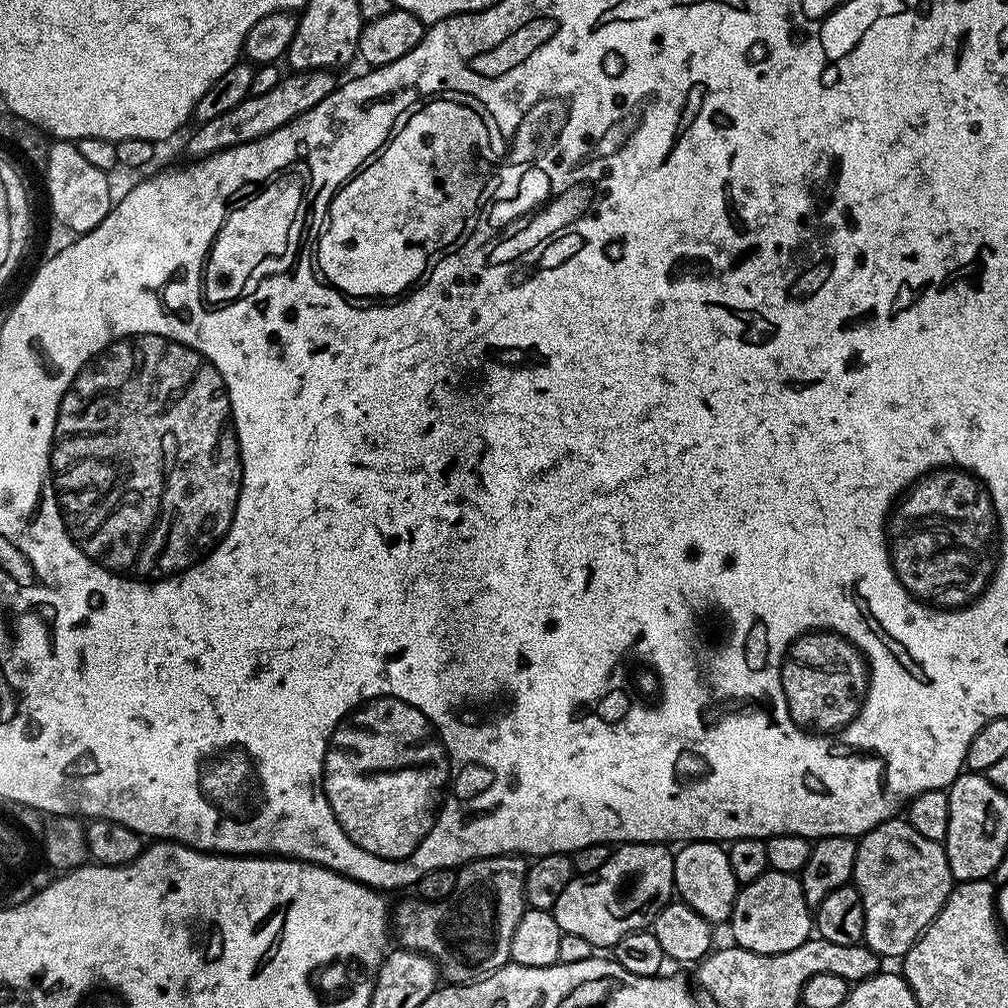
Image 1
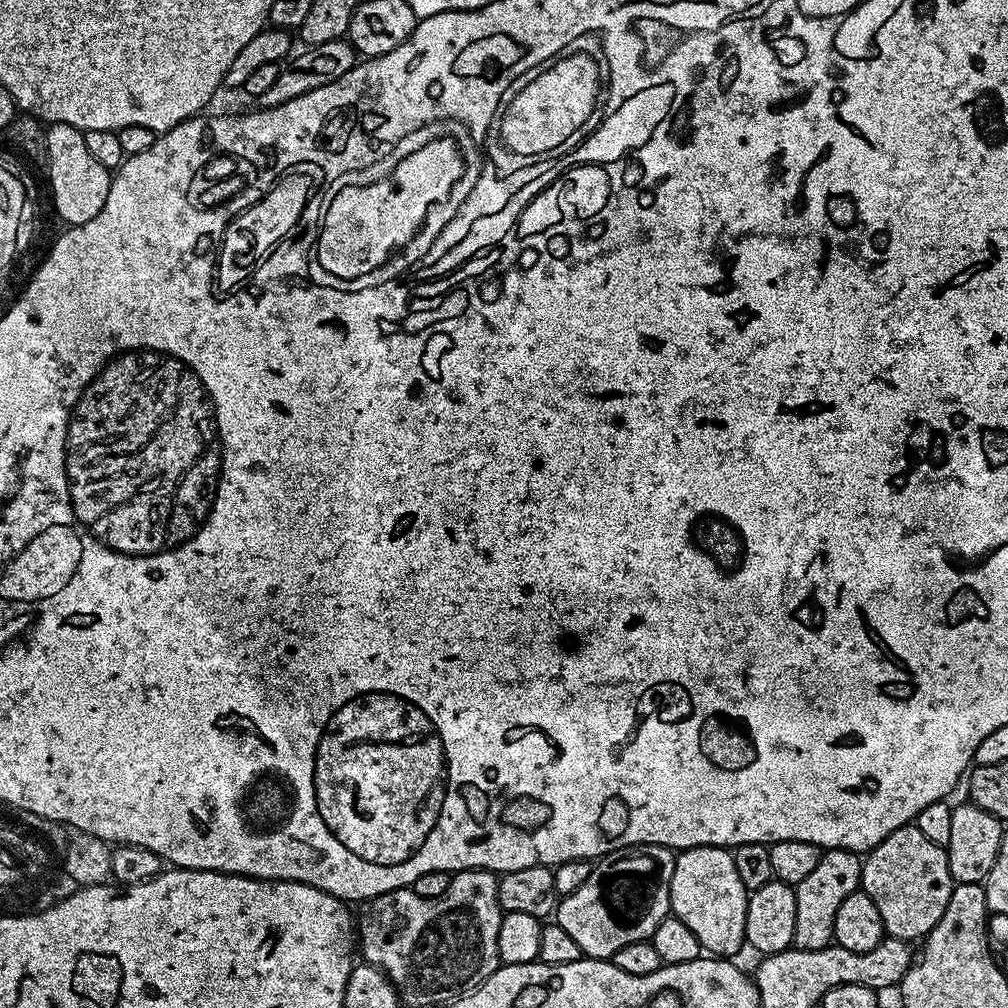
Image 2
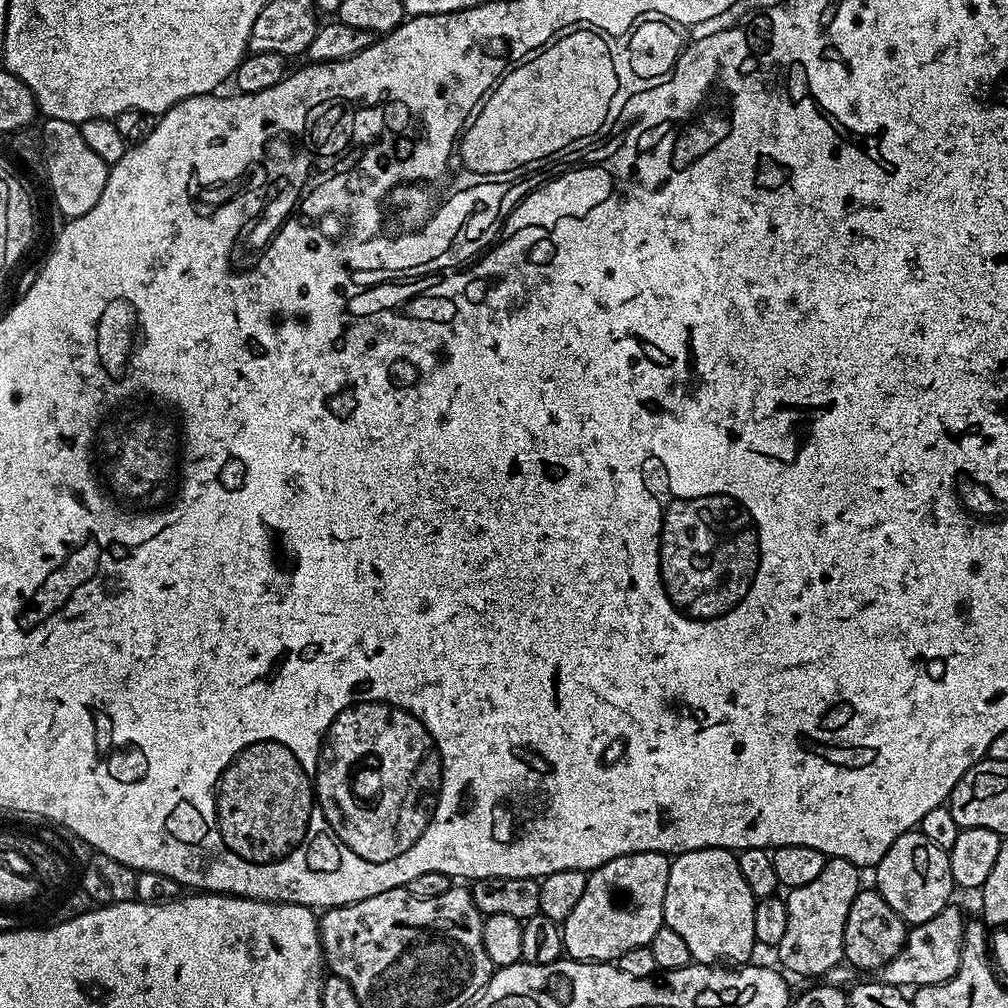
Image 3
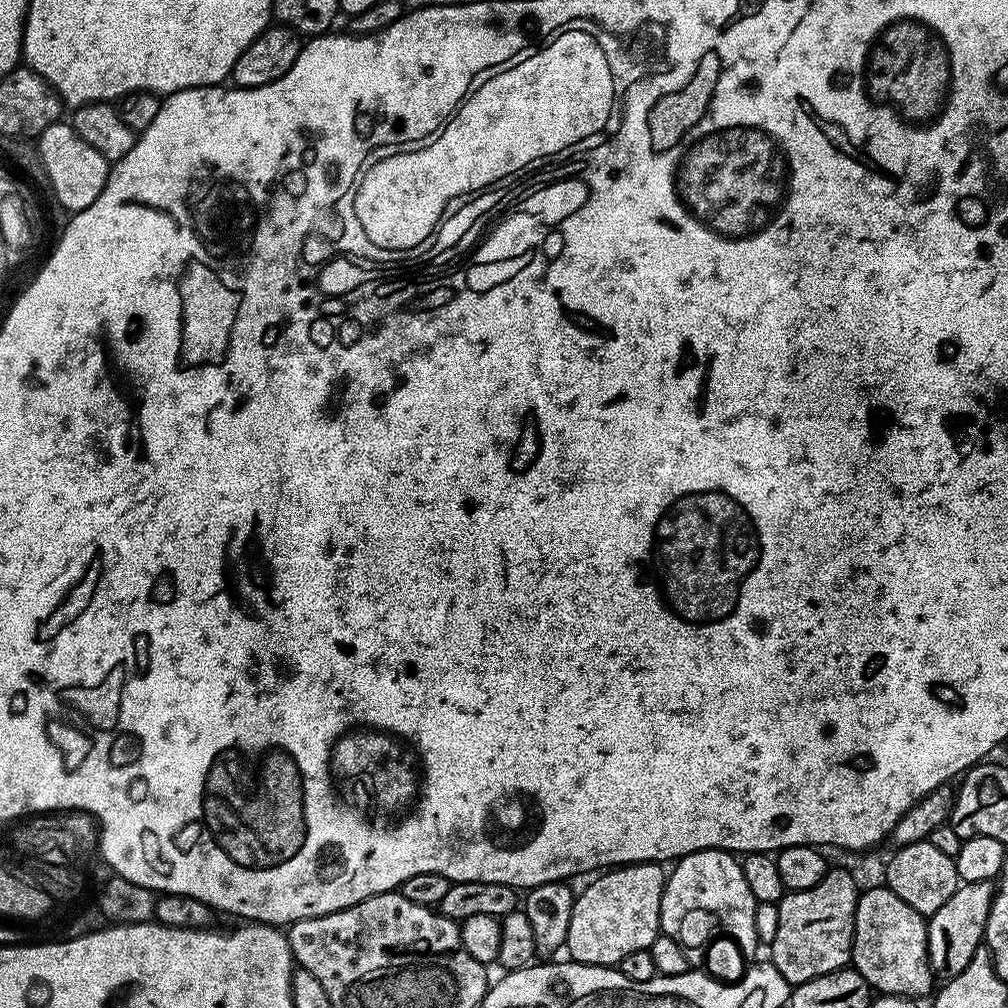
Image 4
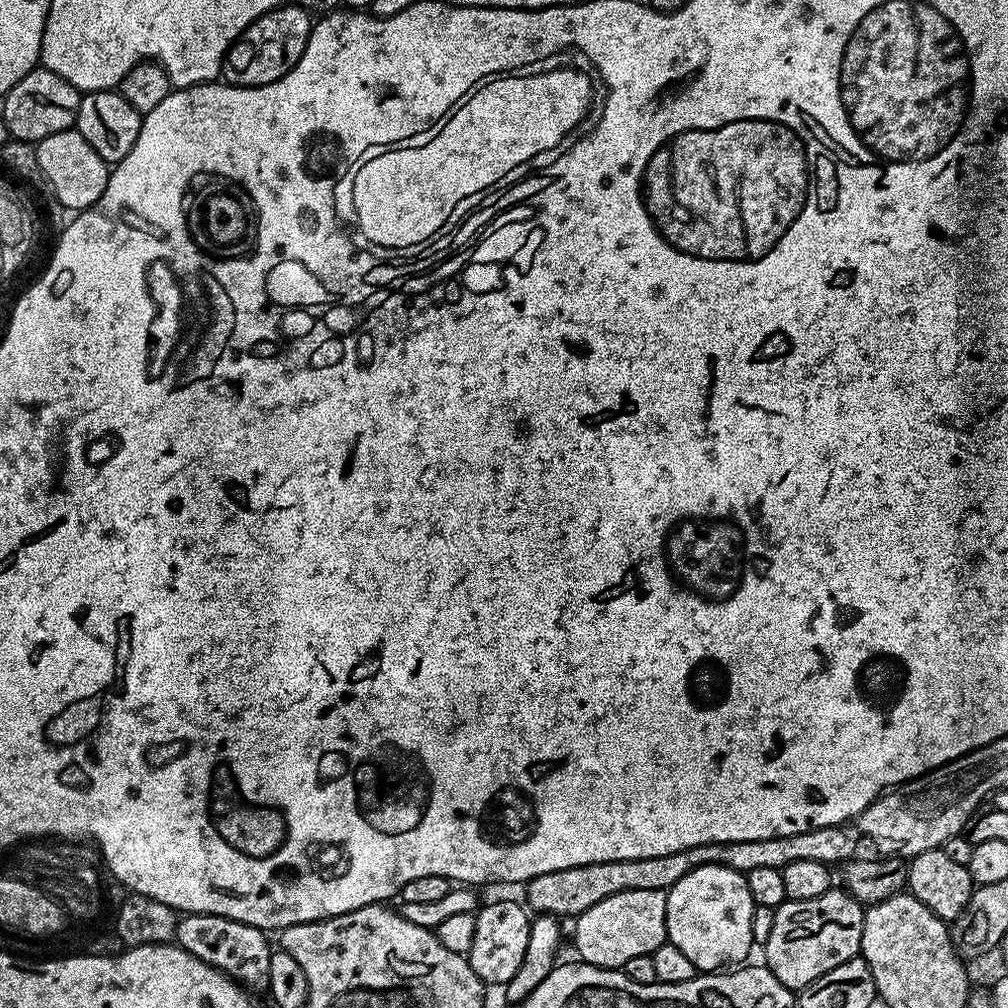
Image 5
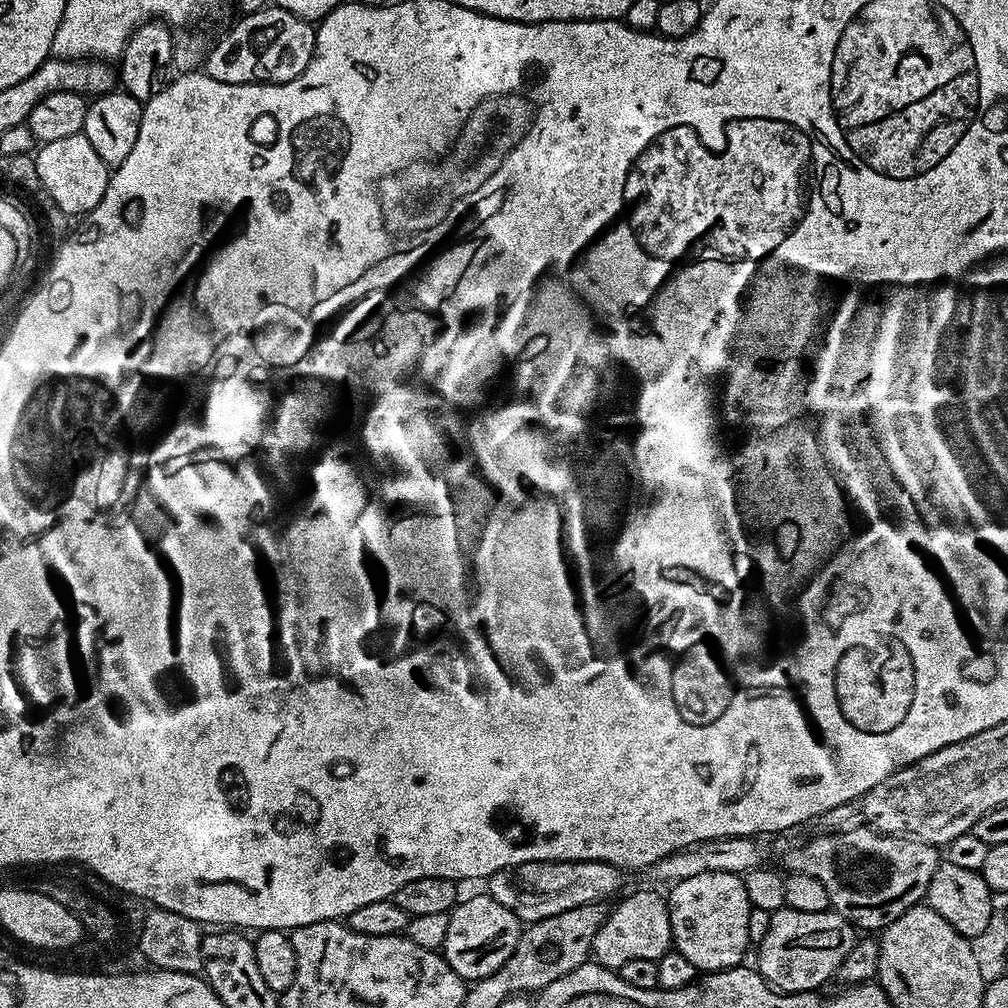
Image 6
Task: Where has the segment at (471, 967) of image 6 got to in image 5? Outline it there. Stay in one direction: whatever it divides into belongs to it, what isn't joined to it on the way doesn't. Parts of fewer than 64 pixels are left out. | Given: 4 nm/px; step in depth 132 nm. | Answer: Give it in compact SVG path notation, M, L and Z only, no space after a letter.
M496 900L493 904L487 904L475 913L474 942L466 955L474 974L478 974L485 985L505 986L514 974L518 974L518 968L522 965L532 921L529 909L521 901L521 905L516 900Z

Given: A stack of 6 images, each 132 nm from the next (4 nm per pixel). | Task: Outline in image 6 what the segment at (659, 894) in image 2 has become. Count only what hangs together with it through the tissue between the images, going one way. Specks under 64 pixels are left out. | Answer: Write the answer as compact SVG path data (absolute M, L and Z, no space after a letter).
M648 891L652 892L636 892L633 896L626 897L617 908L613 907L609 911L606 922L592 940L595 963L604 968L619 970L634 958L660 960L673 947L667 899L656 893L659 891Z

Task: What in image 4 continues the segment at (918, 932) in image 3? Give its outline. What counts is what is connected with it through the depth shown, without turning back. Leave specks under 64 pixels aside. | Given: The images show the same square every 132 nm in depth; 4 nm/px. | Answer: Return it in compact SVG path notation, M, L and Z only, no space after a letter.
M991 880L961 883L954 894L938 906L936 913L927 917L928 964L937 977L944 976L945 981L950 981L970 966L970 958L974 958L976 949L984 944L986 922L990 918L990 906L995 896L996 884Z

